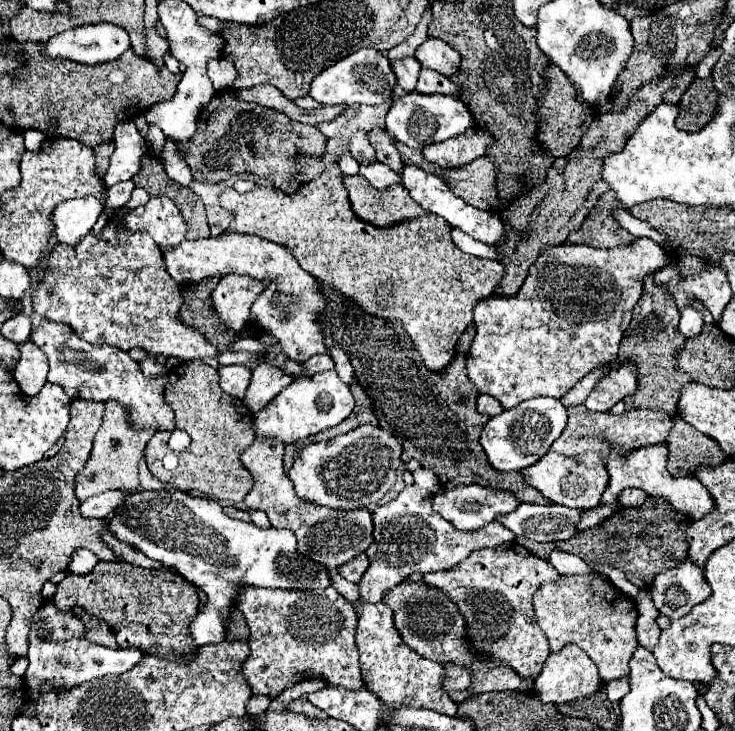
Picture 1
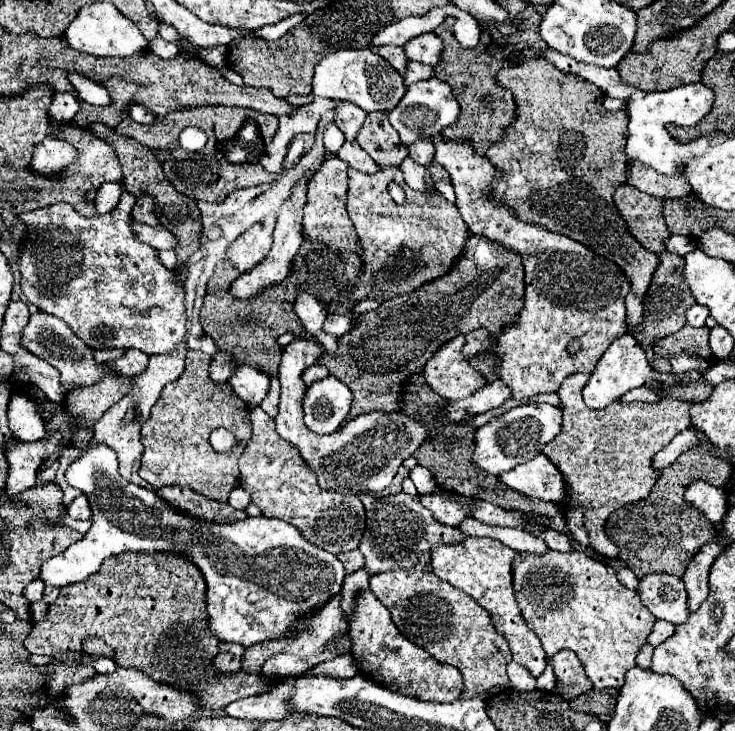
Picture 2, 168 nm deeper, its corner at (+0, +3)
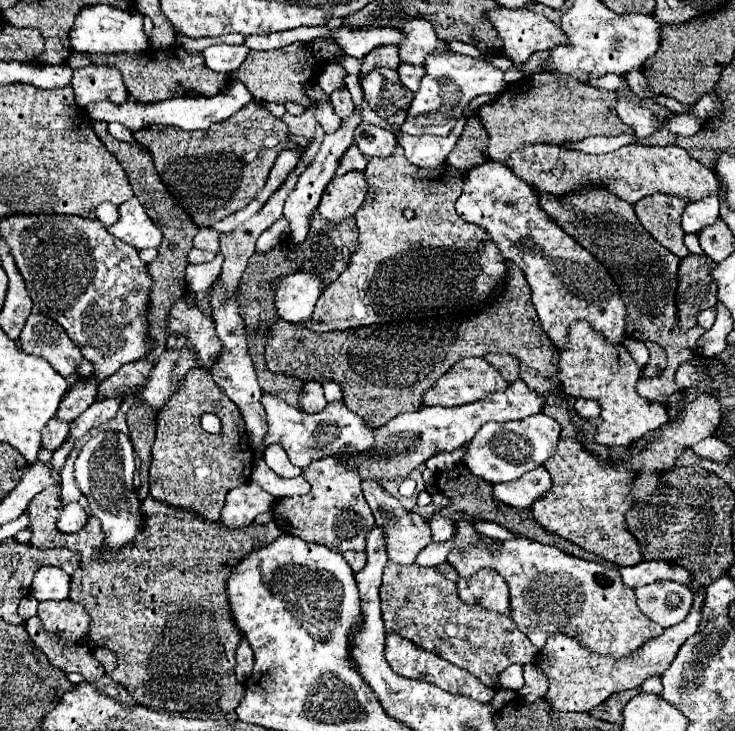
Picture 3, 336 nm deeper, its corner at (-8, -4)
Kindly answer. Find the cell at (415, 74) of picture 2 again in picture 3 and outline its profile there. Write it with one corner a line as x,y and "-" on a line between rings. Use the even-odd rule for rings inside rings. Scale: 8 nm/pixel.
400,64
396,72
398,72
398,76
400,76
400,82
402,82
402,84
404,84
408,90
416,92
416,88
418,88
418,84
420,84
422,76
424,76
424,66

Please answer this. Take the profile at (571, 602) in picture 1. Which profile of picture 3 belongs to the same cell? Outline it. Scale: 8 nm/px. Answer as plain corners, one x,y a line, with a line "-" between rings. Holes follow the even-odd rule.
482,536
478,544
456,546
448,554
448,562
456,568
456,572
462,578
468,578
470,568
474,568
474,572
480,568
490,568
490,570
498,572
510,588
510,616
516,622
518,630
522,634
526,634
526,638
536,648
542,648
544,640
548,640
548,636
552,636
552,632
560,632
560,634
568,634
572,638
578,638
580,644
586,644
586,648
590,648
592,652
600,652
600,654
606,654
612,658
622,658
622,656
632,654
634,648
640,648
640,644
644,644
650,638
664,632
664,628
660,624
648,620
636,608
634,590
622,582
620,570
616,566
586,562
582,558
568,556
568,554
560,552
558,548
544,546
544,544
538,544
538,542
528,540
528,538
502,540
500,548
494,548
496,542
500,542
500,540

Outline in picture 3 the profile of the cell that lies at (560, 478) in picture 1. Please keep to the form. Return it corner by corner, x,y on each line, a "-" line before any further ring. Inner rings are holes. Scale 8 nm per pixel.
538,466
520,476
518,480
492,486
492,498
514,508
530,508
532,500
538,500
550,488
550,484
552,480
548,472

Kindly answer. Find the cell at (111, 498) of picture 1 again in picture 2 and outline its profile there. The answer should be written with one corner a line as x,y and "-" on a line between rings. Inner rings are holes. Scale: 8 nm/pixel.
80,495
76,497
68,507
68,517
72,519
90,519
92,517
92,509
90,509
90,503
88,503
88,497
86,495

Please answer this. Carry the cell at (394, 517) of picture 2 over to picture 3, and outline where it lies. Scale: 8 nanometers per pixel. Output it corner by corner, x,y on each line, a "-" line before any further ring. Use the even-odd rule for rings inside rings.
364,480
362,482
362,490
364,490
364,498
368,502
368,506
372,508
372,514
376,518
376,524
380,524
380,528
384,528
384,536
388,536
388,558
396,564
408,566
414,562
414,558
418,556
420,548
424,548
426,544
432,542
430,536
430,526
414,512
406,512
402,508
402,504
386,494
386,490
382,488
382,484
374,482
374,480

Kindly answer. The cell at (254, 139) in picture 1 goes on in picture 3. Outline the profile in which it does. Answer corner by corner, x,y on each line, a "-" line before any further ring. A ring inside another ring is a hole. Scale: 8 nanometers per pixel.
248,102
234,116
214,124
206,132
186,132
176,126
148,126
134,132
134,138
152,152
160,180
200,228
212,226
252,202
258,190
264,188
276,156
284,148
290,148
290,143
301,145
304,141
291,136
280,118
274,118
256,102

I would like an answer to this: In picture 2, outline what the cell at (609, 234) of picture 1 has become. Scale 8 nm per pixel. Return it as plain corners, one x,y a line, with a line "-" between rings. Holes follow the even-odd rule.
624,183
614,191
614,203
620,217
624,219
630,235
648,251
662,253
664,239
670,237
666,223
662,219
658,197
638,191
636,187

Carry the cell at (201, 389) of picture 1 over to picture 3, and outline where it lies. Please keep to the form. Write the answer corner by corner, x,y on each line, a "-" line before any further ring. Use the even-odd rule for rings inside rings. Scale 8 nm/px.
190,368
188,374
184,376
182,386
178,388
178,394
174,394
164,404
164,408
158,412
156,418
156,438
152,444
152,462
150,462
150,496
172,508
194,512
204,520
216,520
216,516
220,516
220,508
224,506
224,496
232,488
236,488
236,484
246,484
250,480
252,464
254,464
254,454
248,444
248,436
244,432
244,418
240,416
240,410
216,386
212,374
200,368
-
204,412
214,412
220,418
222,422
220,434
208,434
206,430
202,430
200,416

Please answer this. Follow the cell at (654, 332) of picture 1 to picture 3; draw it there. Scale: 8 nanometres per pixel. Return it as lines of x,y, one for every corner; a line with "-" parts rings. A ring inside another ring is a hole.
688,254
686,258
682,258
678,270
678,292
676,292
680,328
696,326
696,314
716,306
718,284
710,276
714,268
716,262
712,262
704,254
702,256

